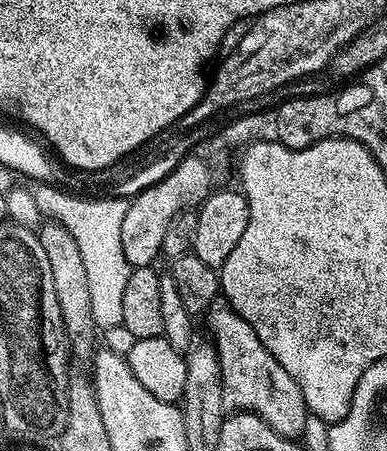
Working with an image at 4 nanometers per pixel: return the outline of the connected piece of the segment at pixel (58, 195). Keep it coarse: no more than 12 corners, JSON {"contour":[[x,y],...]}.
{"contour":[[46,186],[42,215],[77,241],[96,329],[122,325],[132,269],[121,250],[123,198]]}

